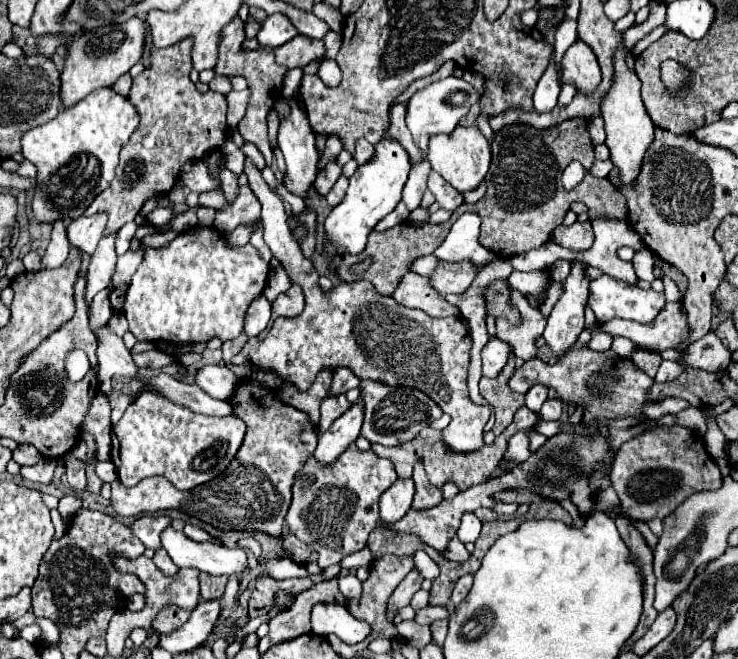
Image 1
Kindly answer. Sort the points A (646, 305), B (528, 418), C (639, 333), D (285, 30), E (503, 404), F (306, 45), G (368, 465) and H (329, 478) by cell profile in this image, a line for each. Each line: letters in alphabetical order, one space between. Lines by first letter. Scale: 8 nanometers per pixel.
A
B
C
D
E
F
G H

